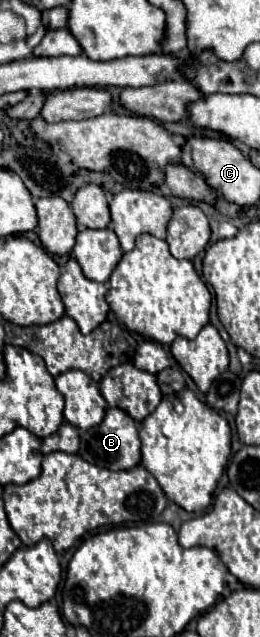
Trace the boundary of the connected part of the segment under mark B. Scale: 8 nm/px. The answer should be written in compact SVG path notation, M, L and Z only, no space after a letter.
M108 408L104 420L86 430L80 432L80 450L78 454L100 468L108 468L108 470L128 470L134 468L140 462L140 438L138 438L138 428L136 422L120 408Z

